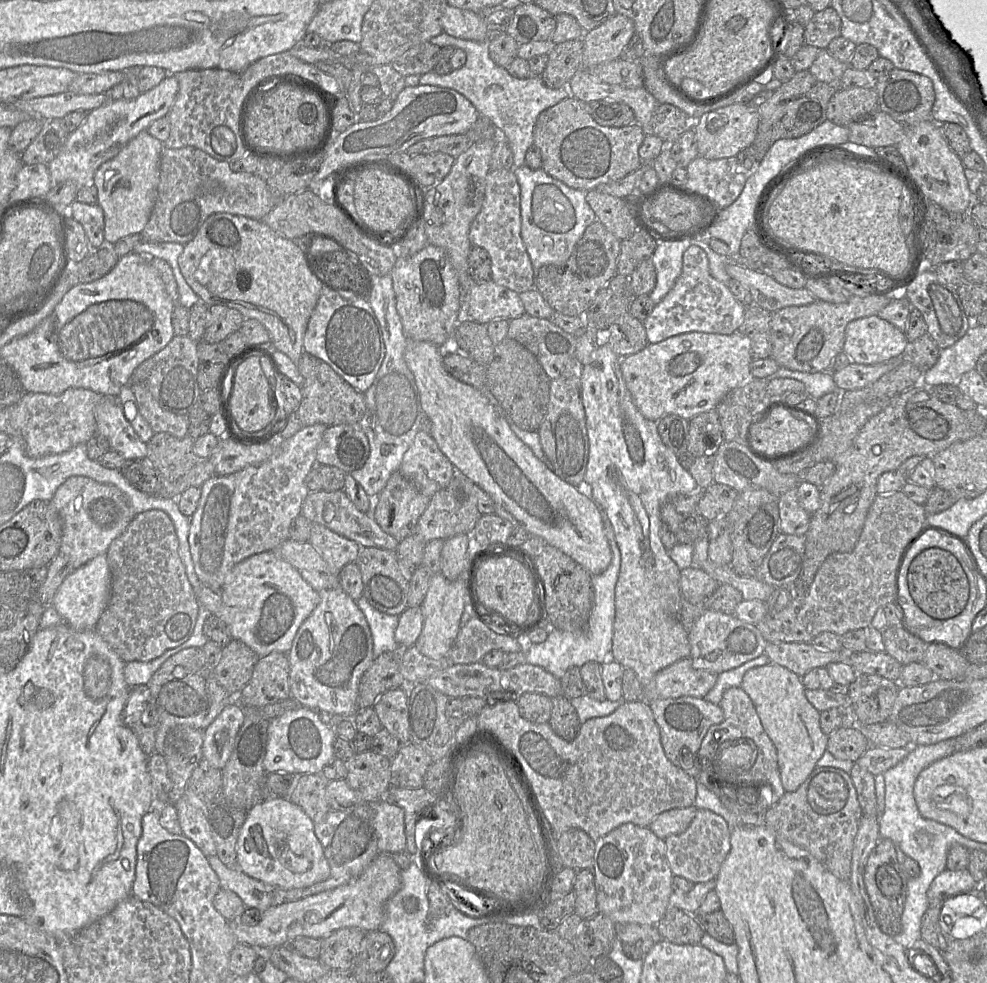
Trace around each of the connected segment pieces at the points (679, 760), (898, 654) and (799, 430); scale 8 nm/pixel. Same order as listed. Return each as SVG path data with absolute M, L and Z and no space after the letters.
M683 696L668 699L656 699L649 702L654 720L659 727L661 745L665 756L675 766L686 772L693 767L702 740L713 725L723 721L723 711L719 705L712 704L703 698Z
M887 627L883 631L885 651L903 666L922 662L929 644L904 627Z
M775 408L763 421L753 422L748 441L756 450L766 453L790 453L806 447L815 434L814 427L783 408Z

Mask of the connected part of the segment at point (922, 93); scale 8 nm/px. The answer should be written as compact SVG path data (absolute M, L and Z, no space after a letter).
M894 68L888 74L874 81L873 88L877 94L878 111L882 111L903 126L931 121L930 114L935 93L929 78L912 71Z

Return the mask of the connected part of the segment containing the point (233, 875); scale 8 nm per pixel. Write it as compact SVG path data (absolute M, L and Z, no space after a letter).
M217 854L207 859L219 878L221 888L236 893L247 908L256 908L264 912L274 906L275 888L265 887L260 880L248 876L240 869L229 869L221 862Z

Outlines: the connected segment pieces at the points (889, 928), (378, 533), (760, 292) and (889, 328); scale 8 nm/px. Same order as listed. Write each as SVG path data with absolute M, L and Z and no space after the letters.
M880 838L867 859L863 877L876 922L880 930L890 937L901 933L901 919L908 884L907 875L898 863L896 848L897 846L890 839Z
M320 490L309 493L302 504L300 515L313 524L322 525L349 540L355 541L361 548L396 550L400 543L393 536L384 532L370 513L360 511L343 490Z
M728 264L726 272L731 279L737 280L750 291L753 305L771 313L789 306L808 305L818 300L806 288L794 289L784 286L762 271Z
M872 315L847 324L843 352L852 363L873 365L901 356L907 344L904 332Z

